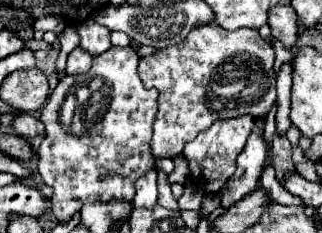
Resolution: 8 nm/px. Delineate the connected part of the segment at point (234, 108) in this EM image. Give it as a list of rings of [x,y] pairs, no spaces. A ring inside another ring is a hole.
[[[208,23],[208,25],[200,25],[196,29],[192,29],[188,33],[188,37],[178,43],[178,45],[172,45],[172,47],[166,47],[166,49],[160,49],[160,51],[154,51],[152,55],[148,57],[142,57],[140,59],[140,65],[138,65],[138,75],[144,83],[144,87],[156,87],[160,97],[158,97],[158,113],[156,113],[156,119],[154,119],[154,137],[150,141],[150,147],[152,147],[152,155],[154,159],[164,159],[164,157],[170,157],[174,159],[176,155],[182,153],[184,145],[188,141],[192,141],[200,131],[208,129],[214,121],[218,119],[232,119],[232,117],[238,117],[238,115],[252,115],[252,117],[260,117],[260,115],[266,115],[272,105],[276,103],[276,77],[274,77],[274,49],[268,41],[264,41],[256,29],[236,29],[236,31],[226,31],[222,29],[218,23]]]

